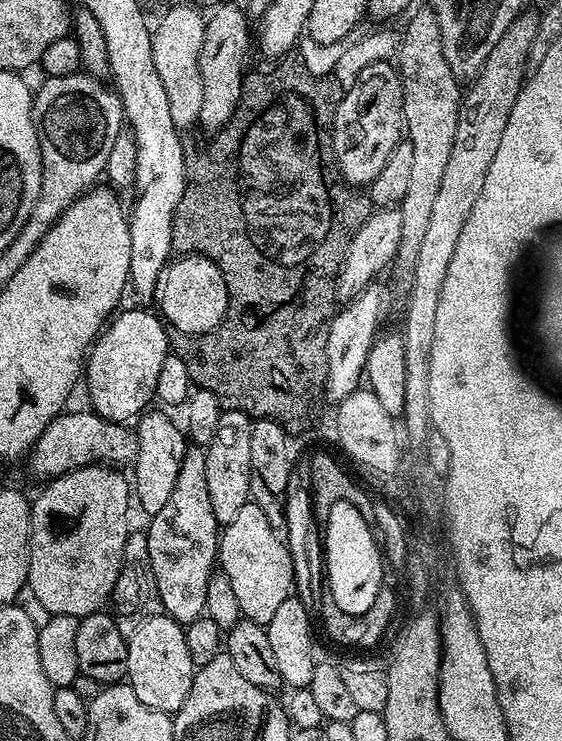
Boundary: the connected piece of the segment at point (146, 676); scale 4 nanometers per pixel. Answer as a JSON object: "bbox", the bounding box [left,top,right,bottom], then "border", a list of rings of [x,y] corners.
{"bbox":[126,614,197,714],"border":[[[167,614],[151,616],[139,621],[127,637],[128,674],[126,682],[138,694],[138,702],[150,706],[150,710],[162,710],[175,714],[190,694],[197,665],[192,662],[190,646],[186,646],[186,634],[178,621]]]}

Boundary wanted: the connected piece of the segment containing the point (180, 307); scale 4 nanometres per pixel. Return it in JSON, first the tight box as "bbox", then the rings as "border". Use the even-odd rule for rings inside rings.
{"bbox":[156,253,228,335],"border":[[[200,253],[177,257],[165,269],[156,298],[161,317],[181,335],[203,335],[224,320],[228,312],[228,287],[220,267],[212,259]]]}

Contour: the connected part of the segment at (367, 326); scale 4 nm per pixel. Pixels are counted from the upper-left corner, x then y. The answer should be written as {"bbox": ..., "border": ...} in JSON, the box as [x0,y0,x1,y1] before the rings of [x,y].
{"bbox":[326,282,388,402],"border":[[[373,282],[362,294],[347,301],[332,317],[326,354],[328,358],[328,382],[326,396],[332,402],[346,399],[351,392],[357,391],[365,379],[364,367],[368,351],[372,348],[372,342],[381,331],[380,318],[388,308],[388,292],[379,288],[379,283]]]}

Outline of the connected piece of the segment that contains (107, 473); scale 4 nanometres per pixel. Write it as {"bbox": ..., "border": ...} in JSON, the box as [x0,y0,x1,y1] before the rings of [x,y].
{"bbox":[27,463,130,616],"border":[[[103,463],[53,476],[32,505],[27,591],[54,616],[89,616],[109,603],[130,535],[130,480]]]}

